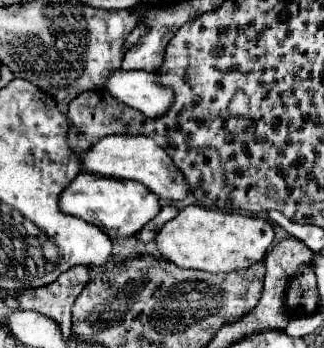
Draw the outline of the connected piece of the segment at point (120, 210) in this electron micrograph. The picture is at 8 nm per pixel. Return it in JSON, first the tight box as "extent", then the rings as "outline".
{"extent":[59,173,159,239],"outline":[[[81,173],[61,191],[59,209],[65,215],[73,215],[97,225],[111,239],[119,239],[135,235],[149,219],[153,219],[159,213],[159,199],[137,181],[119,181]]]}

